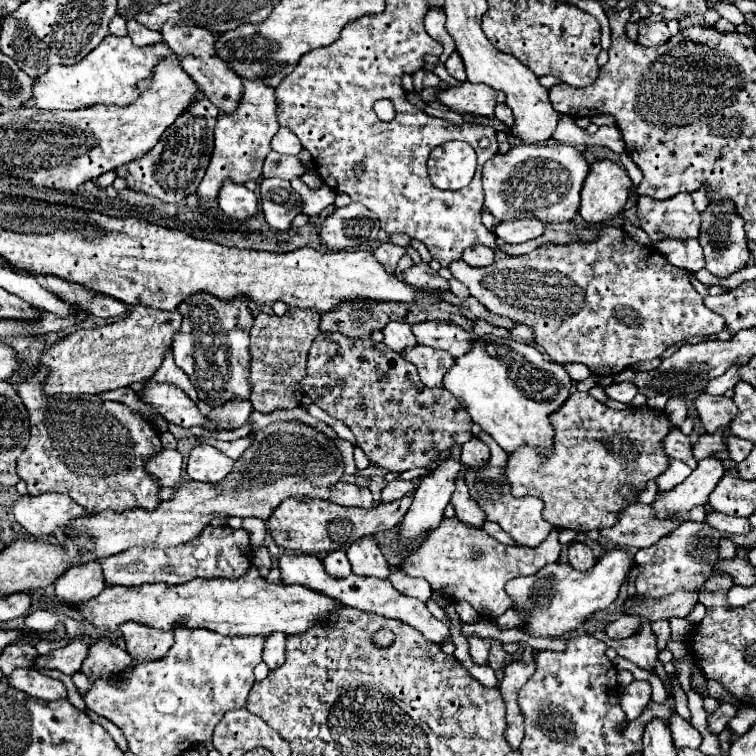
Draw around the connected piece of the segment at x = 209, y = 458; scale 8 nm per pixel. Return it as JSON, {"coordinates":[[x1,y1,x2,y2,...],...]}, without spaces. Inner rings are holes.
{"coordinates":[[200,444,190,452,186,474,198,482,220,482,234,466,234,460,208,444]]}

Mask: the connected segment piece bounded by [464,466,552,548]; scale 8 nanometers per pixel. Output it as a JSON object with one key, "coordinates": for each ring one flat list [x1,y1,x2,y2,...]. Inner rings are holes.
{"coordinates":[[486,466,484,470,468,470,464,476,464,482,470,488,470,496,480,504,480,508,484,508,486,512,486,520,500,524,500,528,504,532,508,532,516,544,522,546,540,546,540,542,544,540,544,536,552,530,552,526,542,518,542,500,536,498,514,498,510,494,510,486,508,480,504,476,504,468,496,468,496,466]]}

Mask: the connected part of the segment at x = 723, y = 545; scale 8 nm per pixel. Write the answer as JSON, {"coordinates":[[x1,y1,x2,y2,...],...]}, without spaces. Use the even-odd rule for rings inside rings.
{"coordinates":[[722,538,722,540,718,542,718,556,720,556,720,558,732,558,732,556,736,556,736,554,738,554,738,548,732,544,732,540]]}

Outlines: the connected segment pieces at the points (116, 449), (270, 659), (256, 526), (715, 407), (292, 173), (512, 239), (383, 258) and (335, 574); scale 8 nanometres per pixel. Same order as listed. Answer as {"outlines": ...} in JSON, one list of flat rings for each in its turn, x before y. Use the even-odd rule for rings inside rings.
{"outlines":[[[46,370,34,372,18,372,18,396,22,398,28,416,30,416,30,442,18,460,18,476,28,484,30,496,38,496,44,492,60,492,70,496,76,504,80,504,88,512,126,512,128,508,144,508,152,510,160,504,156,490,160,488,154,478,150,478,144,470,144,460,154,456,162,444,158,432,140,416,132,414,132,410,122,402,104,402,98,396,80,396,80,398,62,398,50,396,44,392,42,384,46,378]],[[272,632,266,636,262,660,266,662,268,670,276,670,280,668,280,664,284,664,284,644,286,644,286,636,282,632]],[[248,518,248,520,244,520,244,530,250,536,250,546,262,546,264,536,266,536,266,522]],[[700,394,694,400,694,404,696,404,698,416,700,416,708,434,716,434,718,428,730,428,732,420,738,414,736,404,730,398,724,398,724,396]],[[270,152,264,160,264,178,282,178,282,180,292,180,300,178,308,168,300,164,296,156,284,156,278,152]],[[508,220,494,226,494,234,508,244,522,244,538,238,544,232,544,222,540,220]],[[380,244,374,252,376,260,380,260,380,264,384,264,384,268,392,274,400,262,400,258,406,254,406,248,402,246,394,246,394,244]],[[342,550,330,552,324,558,324,568,326,568,328,576,332,576,332,578,346,578,350,574,350,564,348,564,346,552,342,552]]]}

